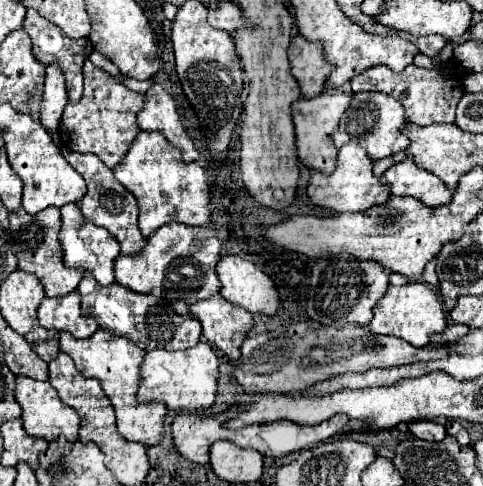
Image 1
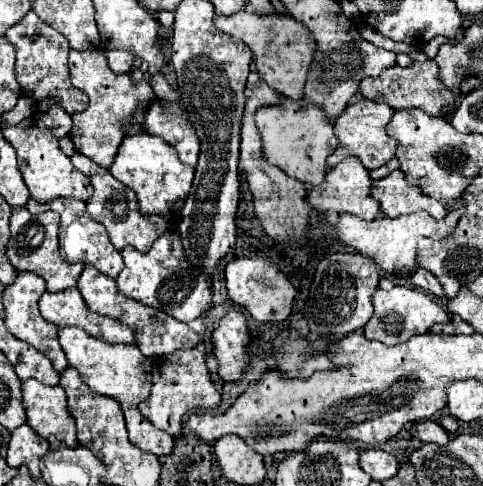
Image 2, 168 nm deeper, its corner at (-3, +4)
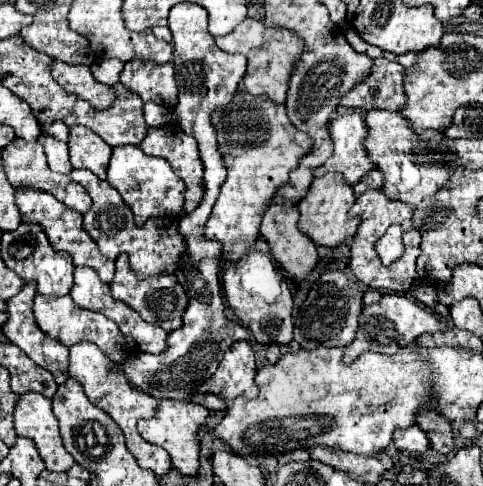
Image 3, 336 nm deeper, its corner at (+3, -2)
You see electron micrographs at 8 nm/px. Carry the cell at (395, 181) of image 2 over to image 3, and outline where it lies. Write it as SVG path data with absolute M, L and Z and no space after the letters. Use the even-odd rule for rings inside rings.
M371 189L371 191L365 191L363 195L357 197L355 205L351 207L351 213L353 217L361 217L361 225L353 237L353 243L351 243L351 269L353 269L353 275L365 283L367 287L373 287L373 289L385 289L389 293L405 293L413 281L415 281L415 261L417 257L421 255L421 249L419 249L419 243L421 243L421 235L419 231L411 229L411 217L413 217L413 209L401 201L389 201L381 189ZM393 225L401 225L403 229L403 243L405 243L405 253L395 261L391 263L389 267L385 267L381 263L381 259L377 257L375 253L375 241L385 235L385 231Z

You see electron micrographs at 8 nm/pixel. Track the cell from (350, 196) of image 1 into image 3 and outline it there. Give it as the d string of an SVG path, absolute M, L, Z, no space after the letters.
M323 175L323 177L315 177L311 187L309 187L309 193L297 203L297 209L301 213L299 217L299 229L315 243L315 245L321 245L321 247L337 247L341 245L347 237L353 237L357 227L359 227L359 221L357 217L351 219L349 217L349 209L353 207L355 203L355 195L353 195L353 189L351 185L347 185L341 175Z

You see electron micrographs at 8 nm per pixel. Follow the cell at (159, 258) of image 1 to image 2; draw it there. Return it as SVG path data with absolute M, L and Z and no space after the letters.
M171 225L153 245L147 253L137 251L135 247L127 245L121 251L125 267L117 277L117 289L135 299L143 301L145 305L151 305L179 321L195 321L199 319L205 311L213 307L213 287L211 279L203 271L195 271L183 253L181 237L175 225Z

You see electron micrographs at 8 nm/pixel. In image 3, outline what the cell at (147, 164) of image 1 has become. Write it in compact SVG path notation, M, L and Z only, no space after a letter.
M135 145L115 147L107 169L107 181L119 191L123 201L131 207L137 225L143 225L149 217L181 215L185 183L173 173L169 163L161 157L149 157Z

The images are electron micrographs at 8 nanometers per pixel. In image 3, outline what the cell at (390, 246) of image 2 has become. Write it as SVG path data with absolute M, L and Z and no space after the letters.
M393 225L387 229L387 233L377 241L375 245L383 265L391 265L403 255L403 241L401 241L401 227Z

